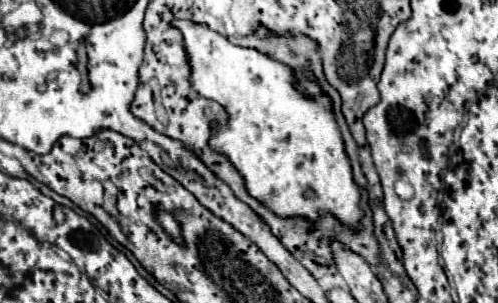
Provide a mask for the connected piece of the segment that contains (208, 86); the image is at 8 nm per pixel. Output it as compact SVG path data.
M179 19L171 23L183 33L183 43L187 51L187 61L191 68L189 79L192 87L205 99L217 101L227 111L227 123L211 123L213 135L209 144L233 163L239 175L245 179L245 189L251 197L263 203L277 217L303 217L311 223L317 223L323 213L333 215L341 225L347 225L351 231L361 229L363 209L359 205L361 191L353 179L351 161L345 153L343 137L335 121L333 103L327 95L309 97L297 89L295 79L314 80L311 65L307 63L300 72L293 72L285 63L277 59L267 59L253 47L239 47L227 41L217 31L211 31L207 25Z

